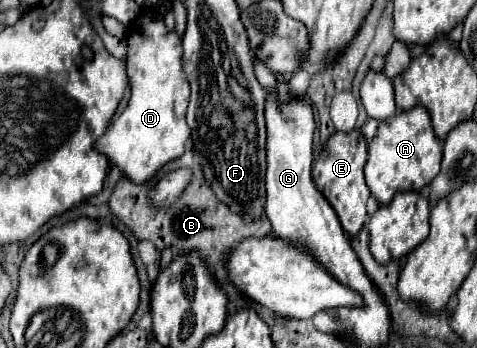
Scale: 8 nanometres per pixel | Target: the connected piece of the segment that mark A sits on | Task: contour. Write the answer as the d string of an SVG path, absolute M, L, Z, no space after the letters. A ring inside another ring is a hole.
M425 107L399 111L397 115L379 123L377 135L369 145L369 159L365 163L365 179L371 195L387 205L399 191L421 189L429 185L441 167L441 141L433 133L431 115Z

